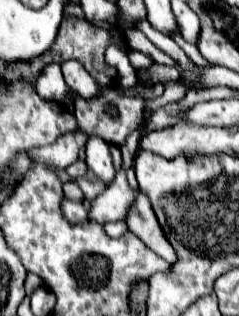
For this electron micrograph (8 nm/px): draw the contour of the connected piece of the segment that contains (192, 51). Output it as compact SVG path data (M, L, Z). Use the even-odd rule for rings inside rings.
M174 34L172 36L172 40L188 54L188 58L192 60L192 62L196 62L198 66L202 66L202 68L210 68L210 66L214 66L212 62L208 62L208 60L202 60L202 54L198 52L198 48L196 46L192 46L192 44L188 44L184 38L182 38L182 34Z

